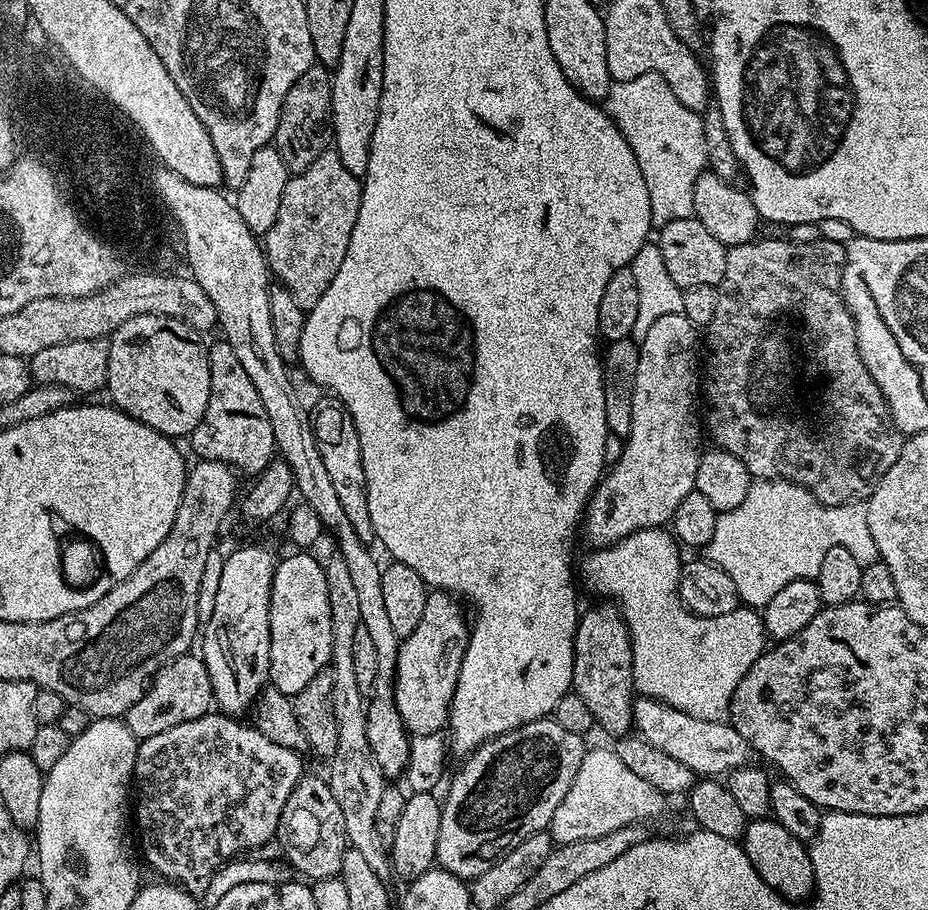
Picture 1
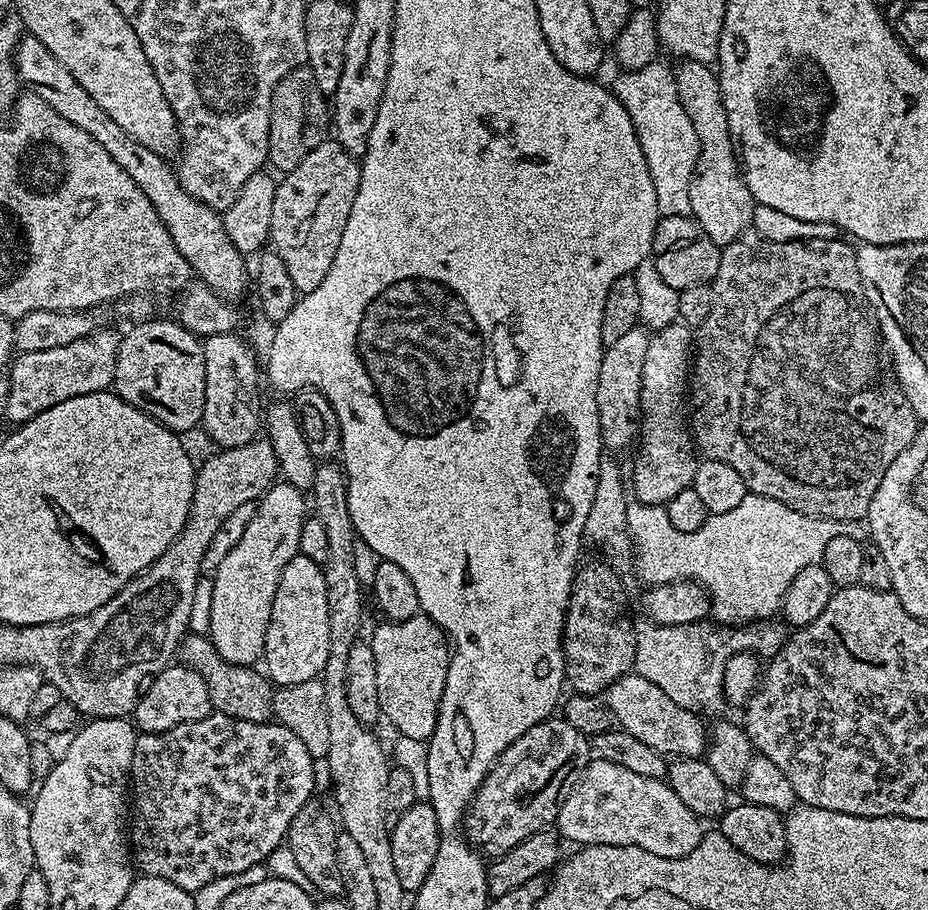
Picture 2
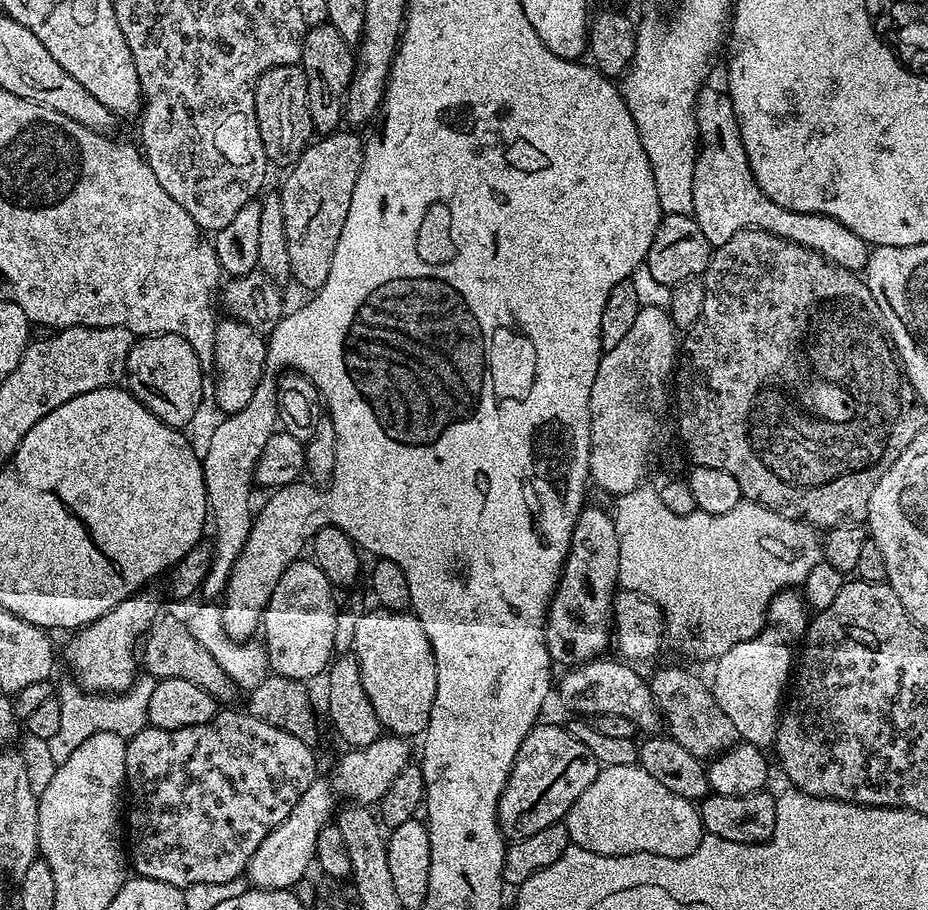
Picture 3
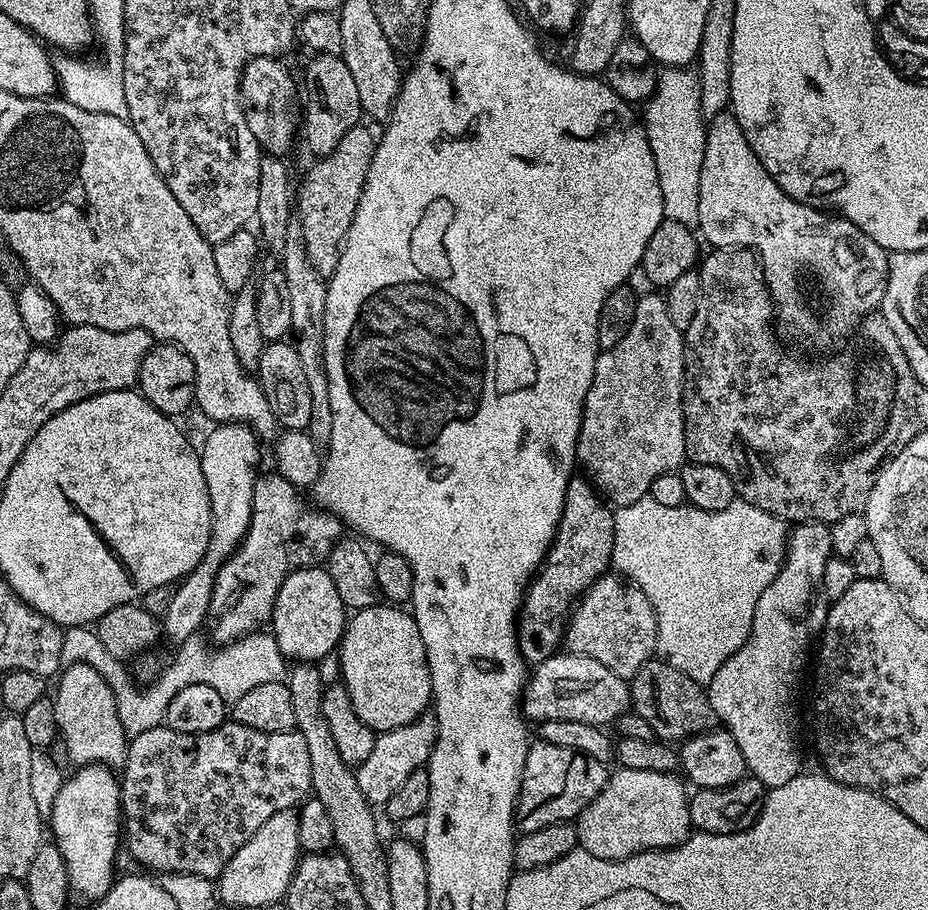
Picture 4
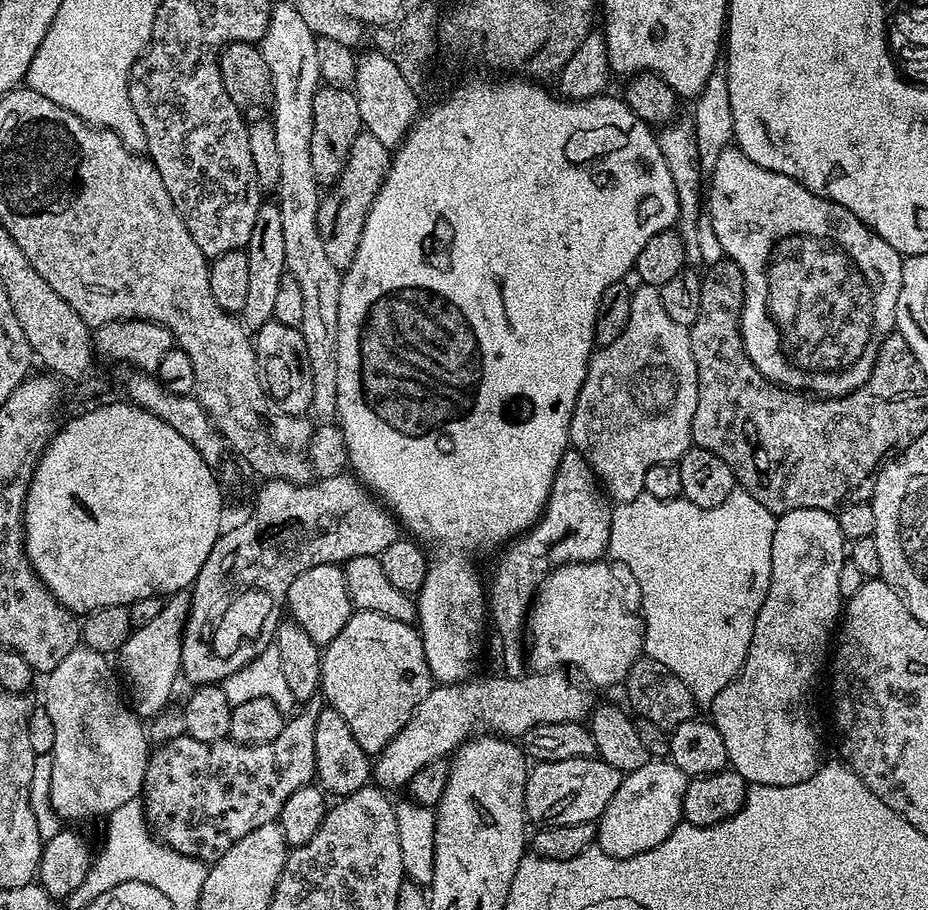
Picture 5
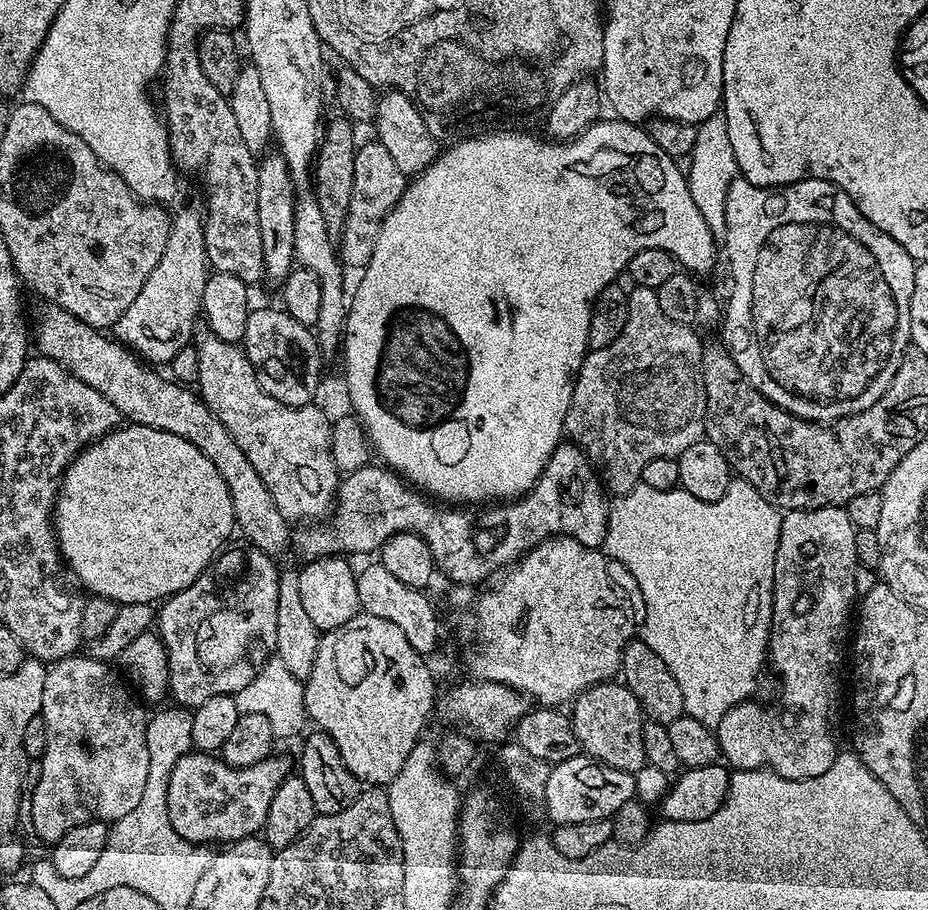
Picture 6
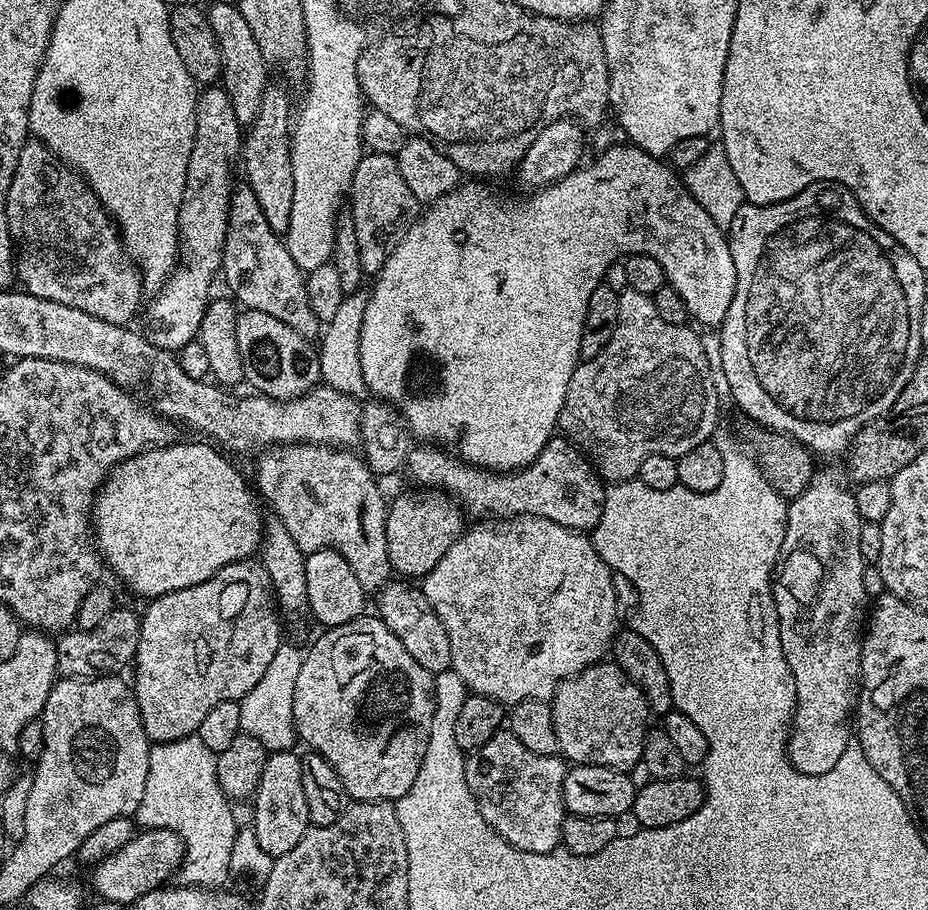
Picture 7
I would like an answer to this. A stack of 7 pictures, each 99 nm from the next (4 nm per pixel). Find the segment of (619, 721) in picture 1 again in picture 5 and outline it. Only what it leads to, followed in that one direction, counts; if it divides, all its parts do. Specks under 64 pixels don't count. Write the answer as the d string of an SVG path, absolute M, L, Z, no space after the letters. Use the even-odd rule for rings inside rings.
M575 450L564 452L543 514L527 532L499 553L500 561L492 572L492 584L490 580L486 588L486 608L491 623L492 620L496 623L496 632L504 647L503 675L510 678L526 675L526 621L542 578L564 564L584 564L588 560L601 559L610 542L612 510L613 505L586 458Z

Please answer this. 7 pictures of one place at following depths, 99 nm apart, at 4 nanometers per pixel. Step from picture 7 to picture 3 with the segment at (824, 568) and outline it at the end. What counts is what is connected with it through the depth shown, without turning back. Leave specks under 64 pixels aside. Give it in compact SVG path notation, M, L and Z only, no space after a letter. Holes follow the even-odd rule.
M796 590L782 591L770 602L768 622L763 630L746 642L738 642L738 646L726 650L726 654L715 661L716 673L710 679L712 693L726 718L734 722L736 735L743 743L753 744L761 750L773 747L776 721L785 699L784 687L787 684L789 687L794 672L794 649L803 641L809 623L810 609L804 603L803 595Z

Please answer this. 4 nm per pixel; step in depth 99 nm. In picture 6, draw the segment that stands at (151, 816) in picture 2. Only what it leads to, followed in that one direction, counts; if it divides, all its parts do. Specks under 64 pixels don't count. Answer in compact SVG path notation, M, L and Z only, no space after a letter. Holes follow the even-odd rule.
M190 751L174 764L168 783L170 824L192 844L227 846L257 835L270 814L274 790L290 774L288 760L279 754L268 756L254 766L235 768L219 755Z

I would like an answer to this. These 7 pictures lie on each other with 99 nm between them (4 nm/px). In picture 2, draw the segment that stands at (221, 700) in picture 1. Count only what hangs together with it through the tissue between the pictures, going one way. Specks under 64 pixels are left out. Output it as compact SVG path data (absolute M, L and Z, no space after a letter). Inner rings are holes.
M287 482L273 484L256 504L254 518L250 518L250 526L246 526L238 546L222 558L222 566L212 576L214 594L210 598L207 637L226 662L252 666L264 655L270 610L282 570L300 550L298 538L302 538L306 519L304 504L306 508L306 496L301 489Z

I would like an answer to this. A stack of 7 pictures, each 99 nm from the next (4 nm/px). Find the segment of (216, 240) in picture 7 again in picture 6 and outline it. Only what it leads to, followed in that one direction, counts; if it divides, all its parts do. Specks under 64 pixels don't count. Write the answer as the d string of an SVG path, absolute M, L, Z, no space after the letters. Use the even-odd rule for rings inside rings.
M184 204L176 213L171 213L170 234L158 266L150 270L150 278L146 278L142 290L138 290L138 298L130 302L126 314L122 314L110 329L119 343L151 365L170 364L175 354L189 345L197 331L196 316L198 320L202 312L202 290L206 290L210 275L204 214L205 209L196 204Z

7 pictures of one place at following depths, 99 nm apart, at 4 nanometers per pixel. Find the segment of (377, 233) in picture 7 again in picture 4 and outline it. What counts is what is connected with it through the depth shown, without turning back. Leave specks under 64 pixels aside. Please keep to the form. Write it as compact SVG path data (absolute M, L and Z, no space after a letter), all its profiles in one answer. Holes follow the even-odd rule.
M364 127L350 129L342 137L342 142L338 142L337 149L329 156L319 157L315 161L316 165L305 174L304 181L298 184L294 208L304 235L304 249L314 270L318 270L325 278L331 277L340 261L340 249L348 236L350 222L354 222L366 174L370 170L370 162L378 143L377 137L372 137L371 130Z

